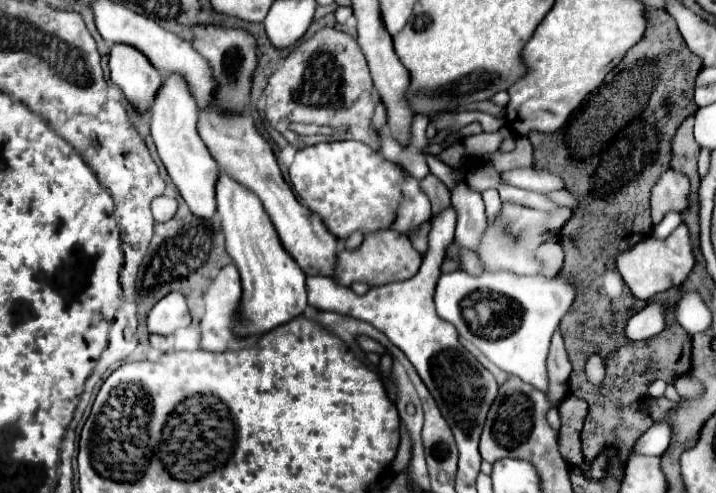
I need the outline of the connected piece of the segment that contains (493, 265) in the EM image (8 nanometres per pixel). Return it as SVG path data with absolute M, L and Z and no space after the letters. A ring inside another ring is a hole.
M503 204L499 216L487 222L487 232L483 232L483 242L479 242L479 252L475 252L483 264L483 270L505 270L517 276L539 274L539 260L535 250L541 246L545 228L545 214L539 210L523 208L519 204Z

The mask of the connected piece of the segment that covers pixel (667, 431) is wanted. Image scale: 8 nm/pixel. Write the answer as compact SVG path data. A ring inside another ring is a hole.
M655 420L653 426L637 440L635 454L647 456L661 456L671 442L671 424L667 420Z

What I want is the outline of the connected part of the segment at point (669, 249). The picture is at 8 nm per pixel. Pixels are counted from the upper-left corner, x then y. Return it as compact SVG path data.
M684 223L665 240L657 240L653 236L647 236L643 242L635 244L630 250L617 256L617 270L623 276L625 284L629 286L631 294L639 300L651 300L655 294L665 292L669 288L677 288L685 282L689 272L695 266L695 254L689 240L689 230Z

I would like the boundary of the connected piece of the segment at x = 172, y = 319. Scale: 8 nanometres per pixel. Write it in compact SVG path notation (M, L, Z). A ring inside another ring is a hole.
M171 292L165 298L161 298L147 316L149 334L169 336L177 328L183 328L189 324L191 324L191 316L187 310L187 302L185 302L185 296L179 292Z

